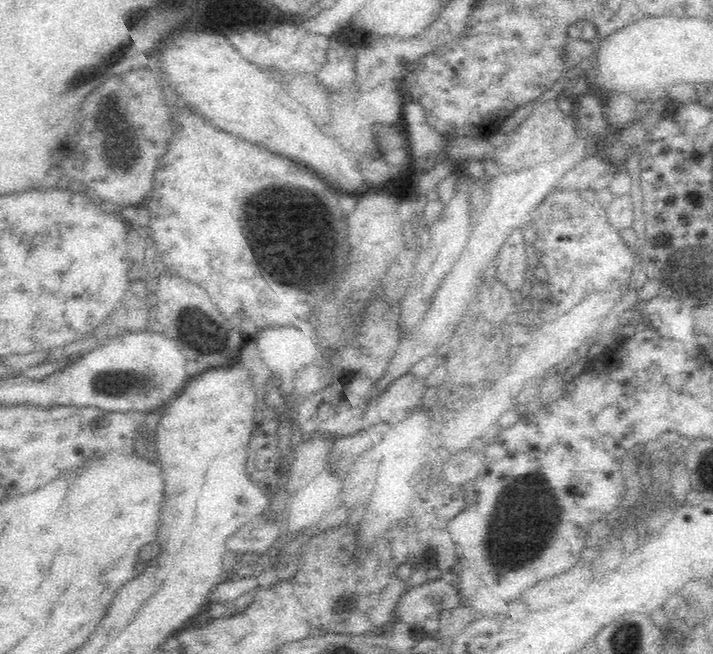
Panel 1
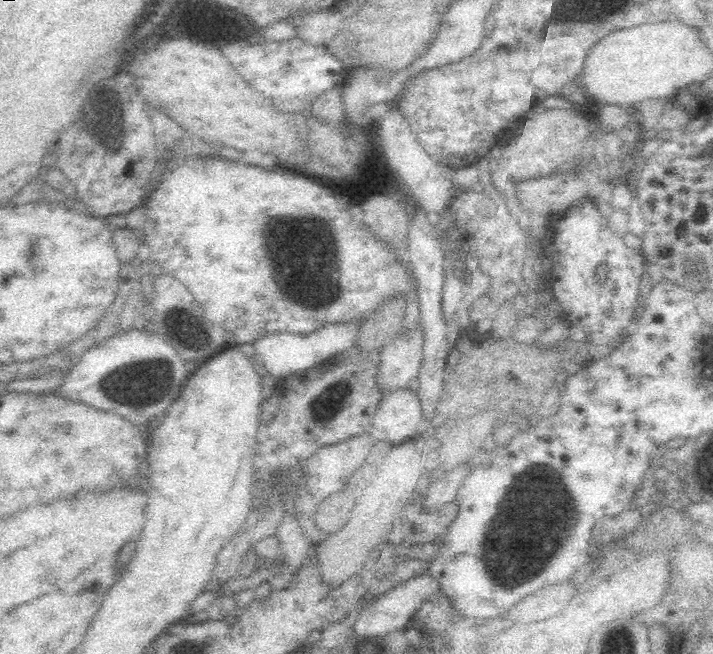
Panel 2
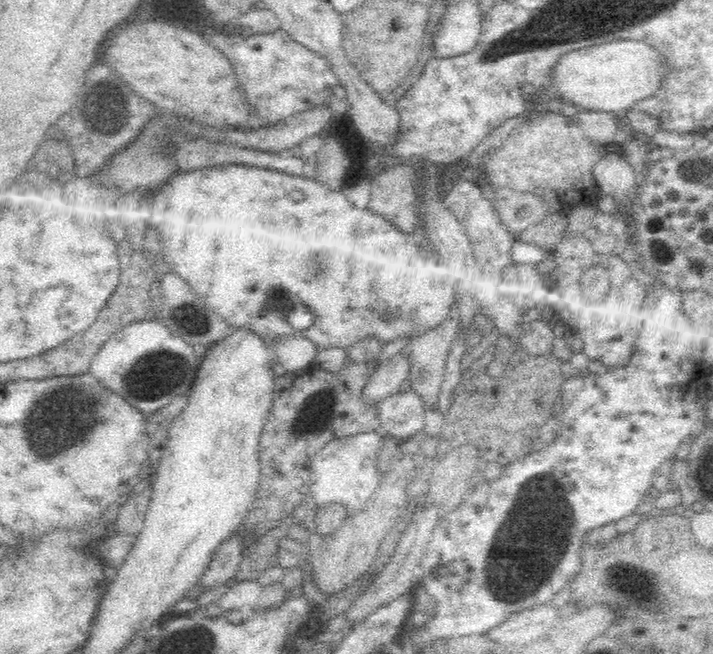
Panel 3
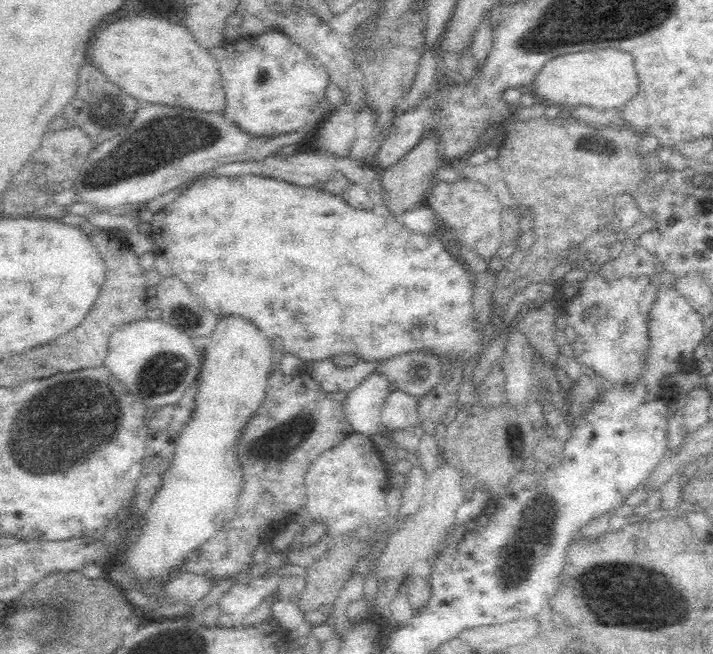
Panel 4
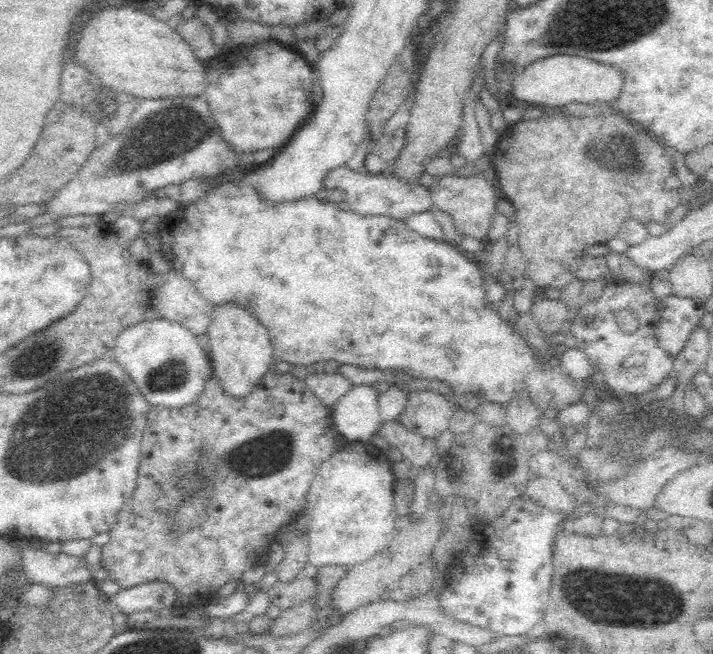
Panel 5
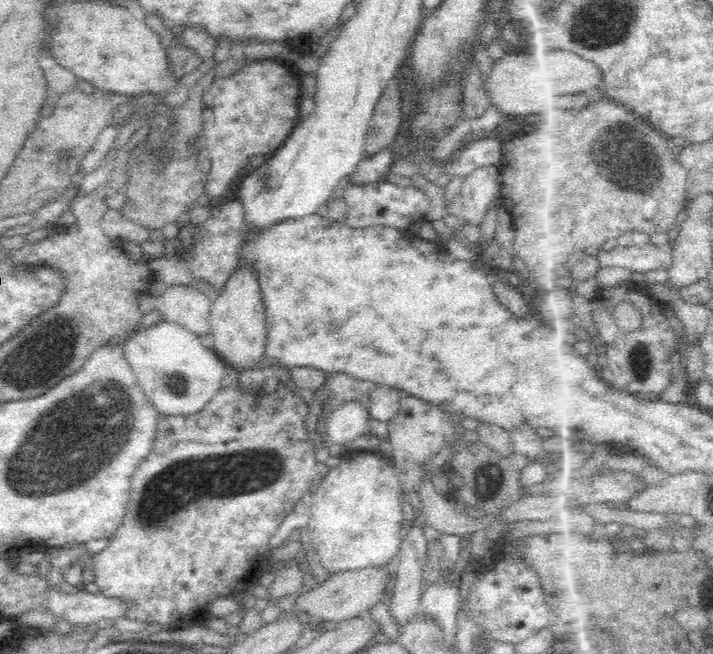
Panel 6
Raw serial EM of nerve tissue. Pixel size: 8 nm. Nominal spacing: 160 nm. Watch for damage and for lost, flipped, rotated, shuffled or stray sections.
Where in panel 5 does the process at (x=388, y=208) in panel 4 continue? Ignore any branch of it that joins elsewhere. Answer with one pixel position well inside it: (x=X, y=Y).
(x=439, y=97)

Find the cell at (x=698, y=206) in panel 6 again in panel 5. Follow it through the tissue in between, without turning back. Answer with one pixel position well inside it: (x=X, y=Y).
(x=692, y=278)

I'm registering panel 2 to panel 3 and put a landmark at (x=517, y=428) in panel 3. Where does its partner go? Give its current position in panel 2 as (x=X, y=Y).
(x=516, y=419)

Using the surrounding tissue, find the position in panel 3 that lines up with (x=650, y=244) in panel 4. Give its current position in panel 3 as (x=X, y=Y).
(x=646, y=243)

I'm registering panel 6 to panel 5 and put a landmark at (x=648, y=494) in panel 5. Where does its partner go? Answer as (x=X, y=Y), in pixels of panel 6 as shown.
(x=647, y=489)

